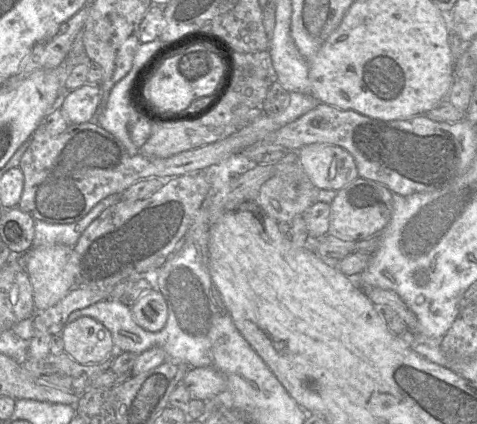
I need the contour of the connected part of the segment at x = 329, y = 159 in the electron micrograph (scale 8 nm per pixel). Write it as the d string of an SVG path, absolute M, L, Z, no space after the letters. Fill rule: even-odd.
M314 143L294 151L319 190L338 191L359 177L353 156L342 147Z

